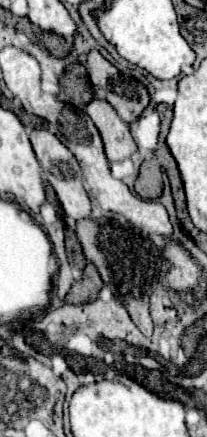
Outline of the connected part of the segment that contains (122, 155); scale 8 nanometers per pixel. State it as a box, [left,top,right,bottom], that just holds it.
[86,100,138,162]

